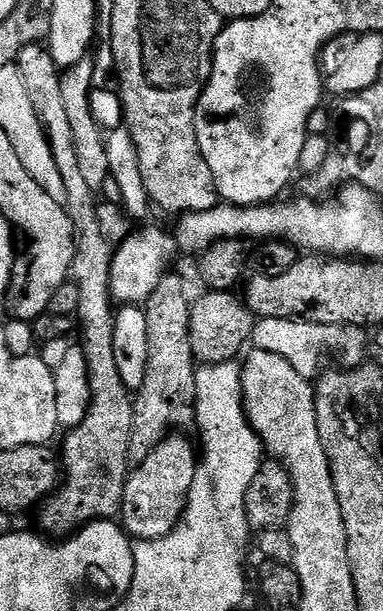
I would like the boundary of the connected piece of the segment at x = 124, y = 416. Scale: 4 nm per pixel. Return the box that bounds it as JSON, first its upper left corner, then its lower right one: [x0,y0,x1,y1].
[16,44,133,539]

